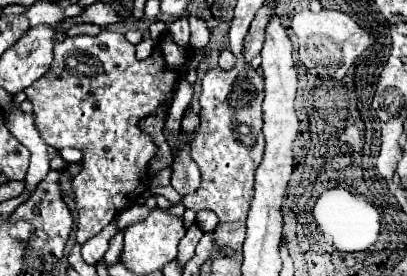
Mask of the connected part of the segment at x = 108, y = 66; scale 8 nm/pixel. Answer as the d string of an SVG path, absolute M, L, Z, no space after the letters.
M102 29L98 35L66 37L54 45L54 61L46 75L24 89L34 107L34 125L46 145L82 151L82 169L72 179L78 211L76 241L86 243L98 235L118 213L148 191L148 163L158 147L138 123L160 105L170 107L172 91L184 77L192 49L174 43L166 33L152 55L138 59L134 45L122 33Z

